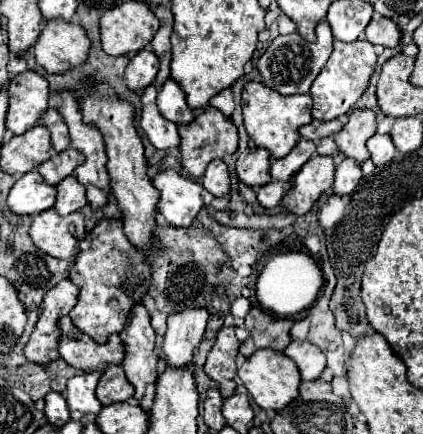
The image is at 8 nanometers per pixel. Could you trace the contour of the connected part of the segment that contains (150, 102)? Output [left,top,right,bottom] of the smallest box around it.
[141,85,179,149]

